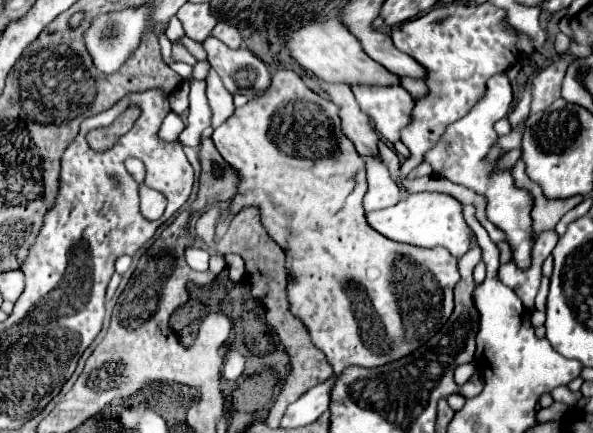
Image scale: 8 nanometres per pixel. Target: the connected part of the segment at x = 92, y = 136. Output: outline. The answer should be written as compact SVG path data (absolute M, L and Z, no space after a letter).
M130 107L120 119L116 119L110 127L106 127L106 129L94 129L94 131L90 131L88 133L88 143L90 143L90 147L94 149L94 151L108 151L108 149L112 149L114 147L114 143L122 137L122 135L126 135L128 131L130 131L130 127L132 127L132 123L136 121L136 117L140 115L140 111L136 109L136 107Z

